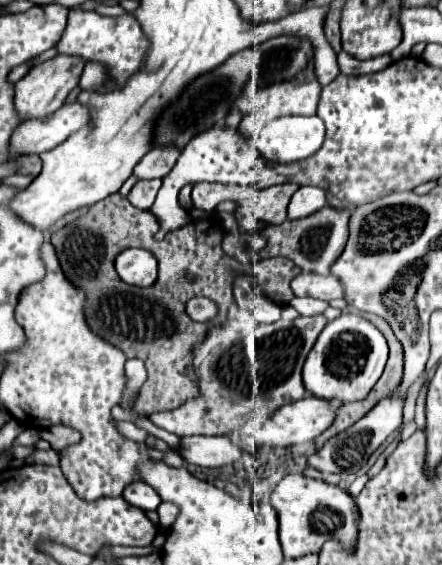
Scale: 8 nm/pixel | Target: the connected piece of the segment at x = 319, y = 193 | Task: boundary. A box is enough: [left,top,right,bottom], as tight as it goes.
[288,186,326,220]

